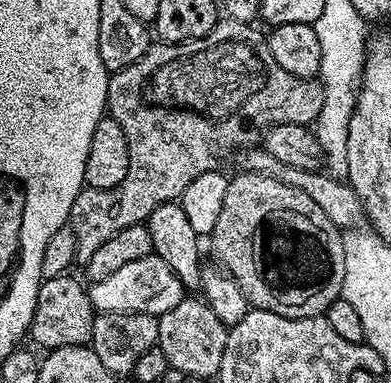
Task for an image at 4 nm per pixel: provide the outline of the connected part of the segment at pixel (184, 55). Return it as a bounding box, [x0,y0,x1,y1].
[68,20,324,264]

